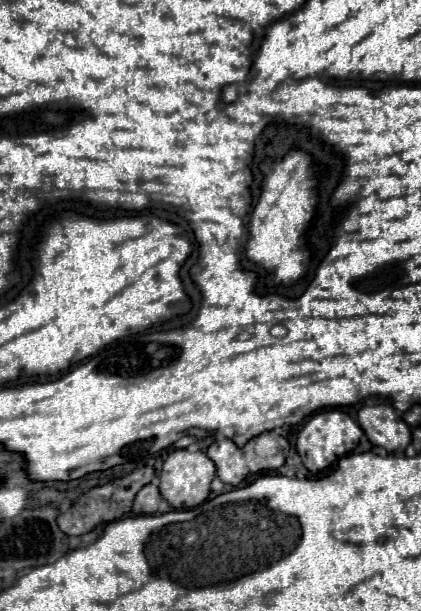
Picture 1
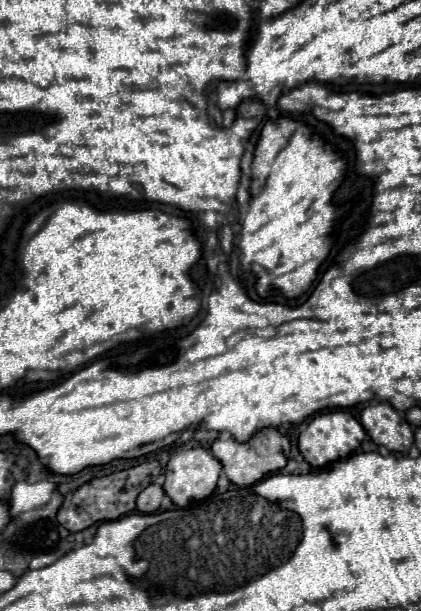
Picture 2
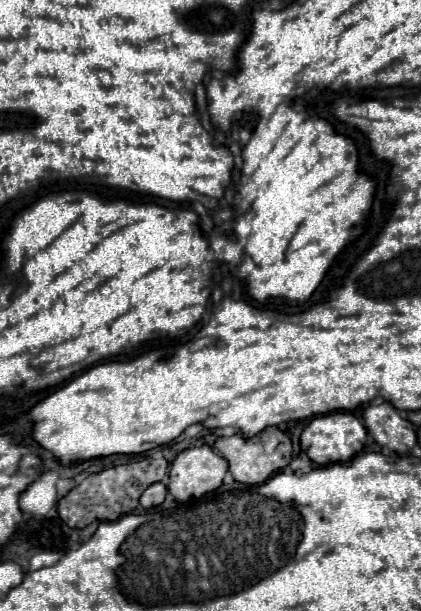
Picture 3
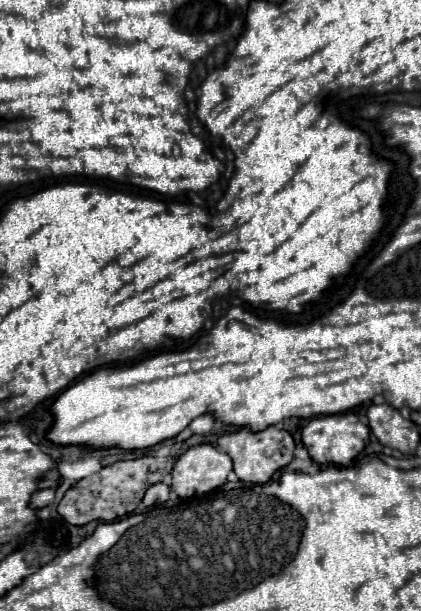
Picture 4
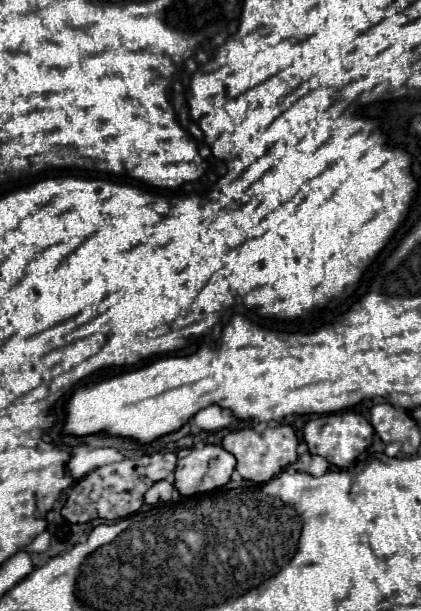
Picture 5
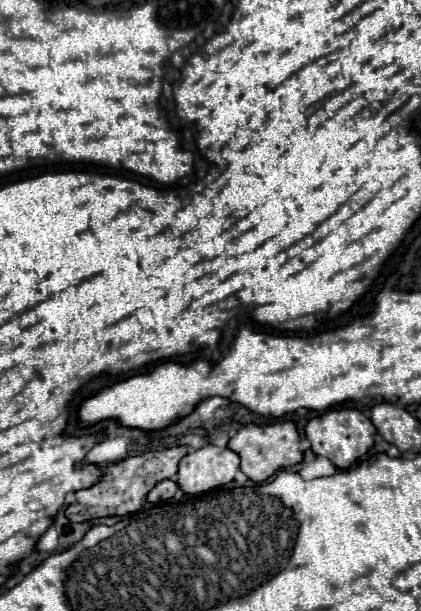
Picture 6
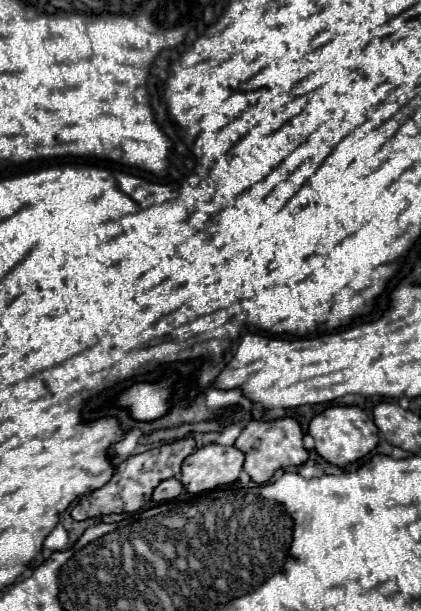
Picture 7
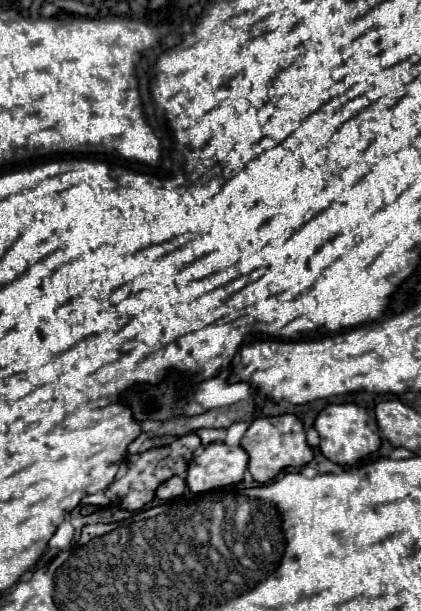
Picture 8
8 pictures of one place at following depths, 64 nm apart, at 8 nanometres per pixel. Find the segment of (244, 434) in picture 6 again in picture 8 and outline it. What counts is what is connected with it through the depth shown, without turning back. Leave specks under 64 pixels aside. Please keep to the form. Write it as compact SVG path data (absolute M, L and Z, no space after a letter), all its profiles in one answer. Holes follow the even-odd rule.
M294 414L270 416L270 418L256 418L252 426L242 436L242 448L248 452L250 462L248 470L256 482L266 484L276 478L284 468L302 468L314 458L312 448L306 442L304 426Z

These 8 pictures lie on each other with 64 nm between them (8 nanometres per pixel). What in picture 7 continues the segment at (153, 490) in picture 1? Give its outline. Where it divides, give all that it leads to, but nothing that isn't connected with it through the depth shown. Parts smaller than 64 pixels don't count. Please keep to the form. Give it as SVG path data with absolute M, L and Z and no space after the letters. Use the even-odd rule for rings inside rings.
M170 478L170 480L164 480L164 482L158 484L158 488L154 490L152 498L154 498L154 501L156 502L171 501L180 496L180 492L182 492L182 484L180 484L180 480Z

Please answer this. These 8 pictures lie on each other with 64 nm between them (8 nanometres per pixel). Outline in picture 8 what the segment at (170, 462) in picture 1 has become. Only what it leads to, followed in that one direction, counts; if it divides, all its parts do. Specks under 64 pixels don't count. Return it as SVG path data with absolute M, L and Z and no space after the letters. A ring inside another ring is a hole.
M214 442L190 462L186 484L192 492L208 492L220 486L232 486L242 482L246 468L248 454L242 446Z

